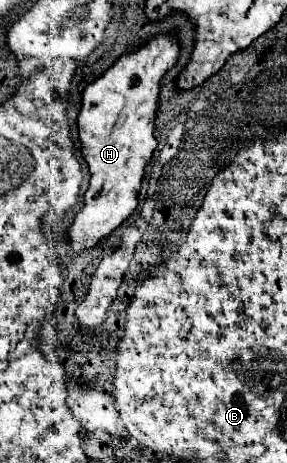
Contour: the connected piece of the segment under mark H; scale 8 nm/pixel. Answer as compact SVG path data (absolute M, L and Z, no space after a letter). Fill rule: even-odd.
M175 35L151 39L139 51L119 57L111 69L85 87L77 117L77 131L81 155L89 165L91 179L85 193L85 205L65 233L73 253L93 249L135 211L143 169L157 147L153 123L159 107L159 81L163 73L177 63L177 55L179 45ZM133 77L137 79L137 85L131 85Z

